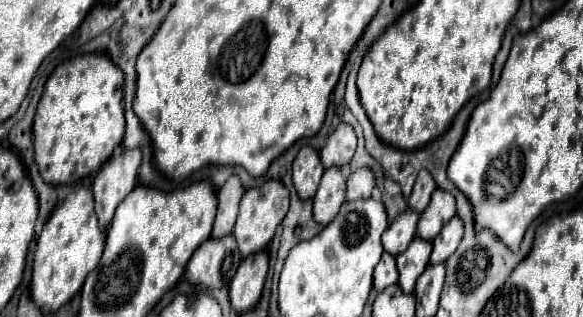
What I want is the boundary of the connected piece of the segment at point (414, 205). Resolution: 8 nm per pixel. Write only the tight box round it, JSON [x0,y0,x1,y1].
[409,169,435,213]

